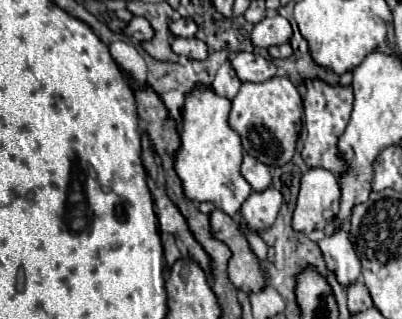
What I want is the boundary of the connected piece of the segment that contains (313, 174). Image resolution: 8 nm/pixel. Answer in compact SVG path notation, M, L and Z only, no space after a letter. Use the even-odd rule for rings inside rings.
M311 168L301 176L301 190L293 212L293 230L324 230L339 210L337 178L323 168Z

